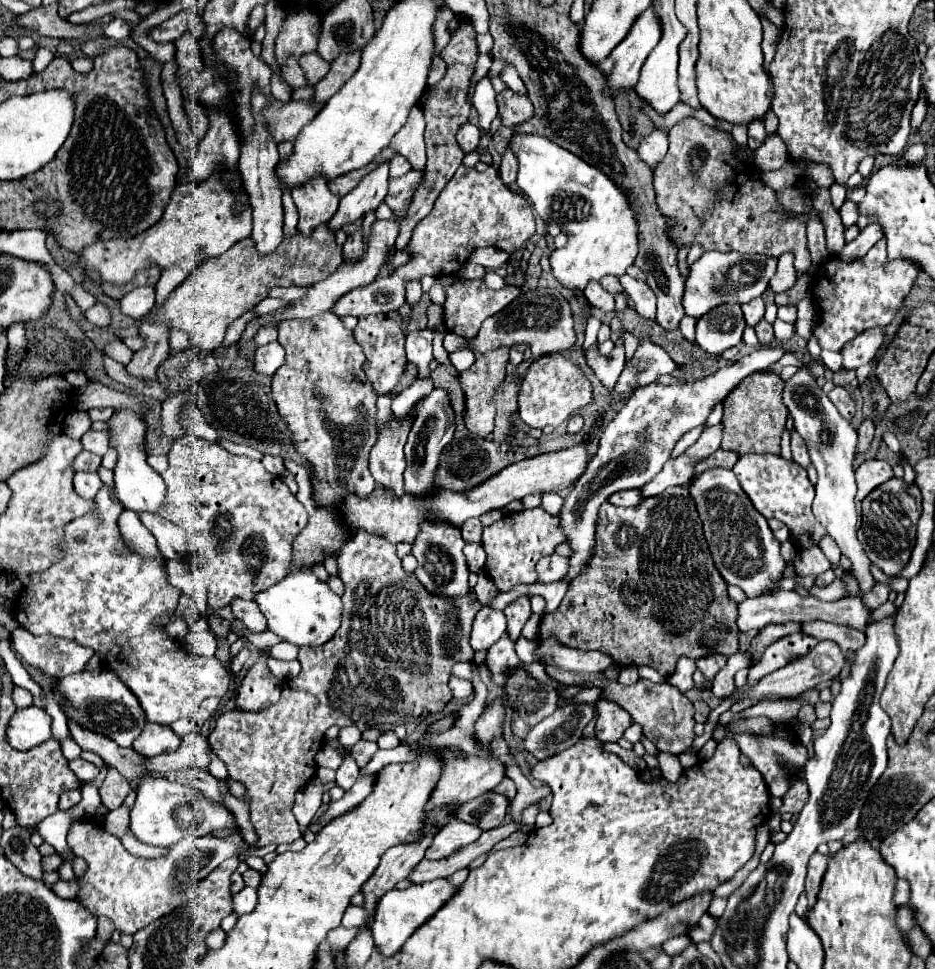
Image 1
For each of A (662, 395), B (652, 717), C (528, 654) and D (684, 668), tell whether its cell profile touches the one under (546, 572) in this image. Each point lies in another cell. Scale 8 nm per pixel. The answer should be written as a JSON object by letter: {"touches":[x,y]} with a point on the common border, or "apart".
{"A":{"touches":[568,566]},"B":"apart","C":"apart","D":"apart"}

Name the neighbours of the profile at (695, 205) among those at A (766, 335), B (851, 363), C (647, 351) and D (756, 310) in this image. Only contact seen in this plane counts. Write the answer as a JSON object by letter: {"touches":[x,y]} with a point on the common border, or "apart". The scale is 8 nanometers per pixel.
{"A":"apart","B":"apart","C":"apart","D":"apart"}

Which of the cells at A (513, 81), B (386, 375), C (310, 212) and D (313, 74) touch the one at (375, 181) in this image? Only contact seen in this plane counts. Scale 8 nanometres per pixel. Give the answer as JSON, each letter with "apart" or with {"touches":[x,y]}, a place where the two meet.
{"A":"apart","B":"apart","C":{"touches":[335,211]},"D":"apart"}

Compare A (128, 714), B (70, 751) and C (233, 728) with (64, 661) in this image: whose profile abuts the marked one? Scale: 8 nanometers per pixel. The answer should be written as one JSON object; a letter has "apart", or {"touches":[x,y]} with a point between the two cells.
{"A":{"touches":[70,674]},"B":"apart","C":"apart"}

